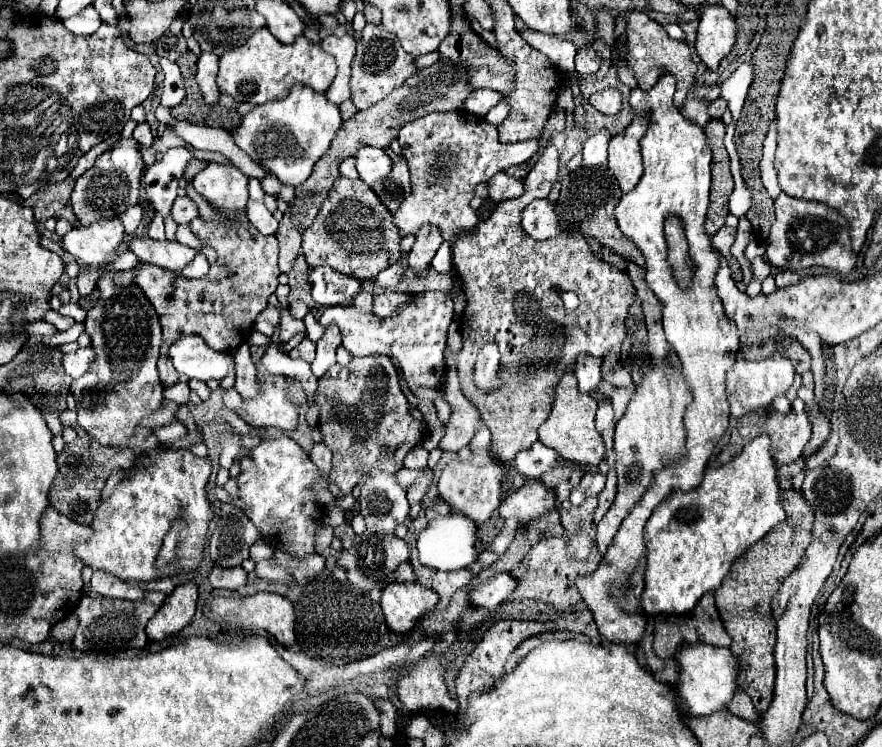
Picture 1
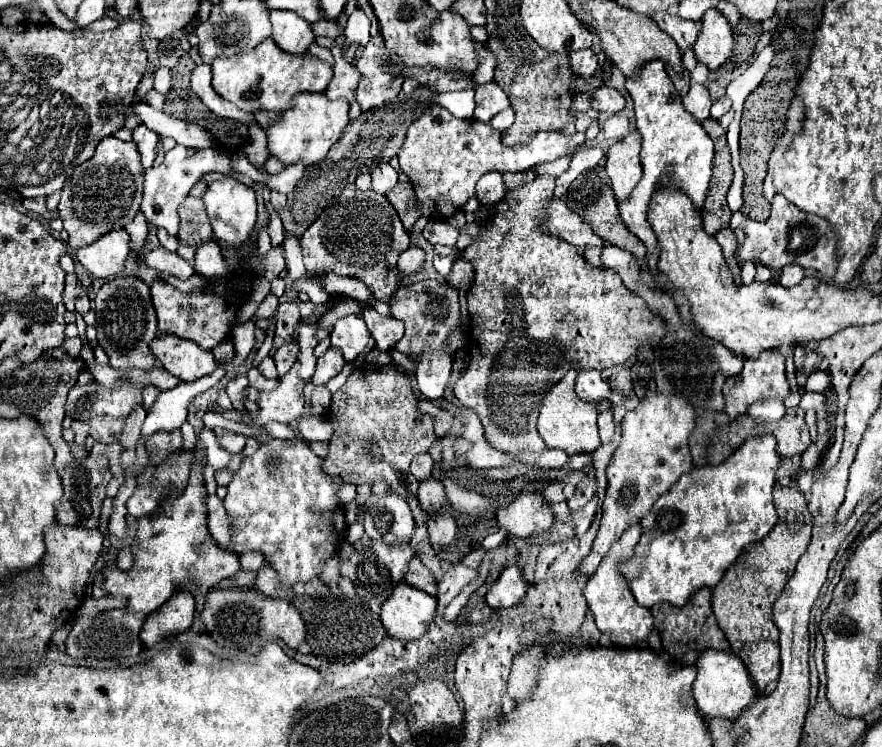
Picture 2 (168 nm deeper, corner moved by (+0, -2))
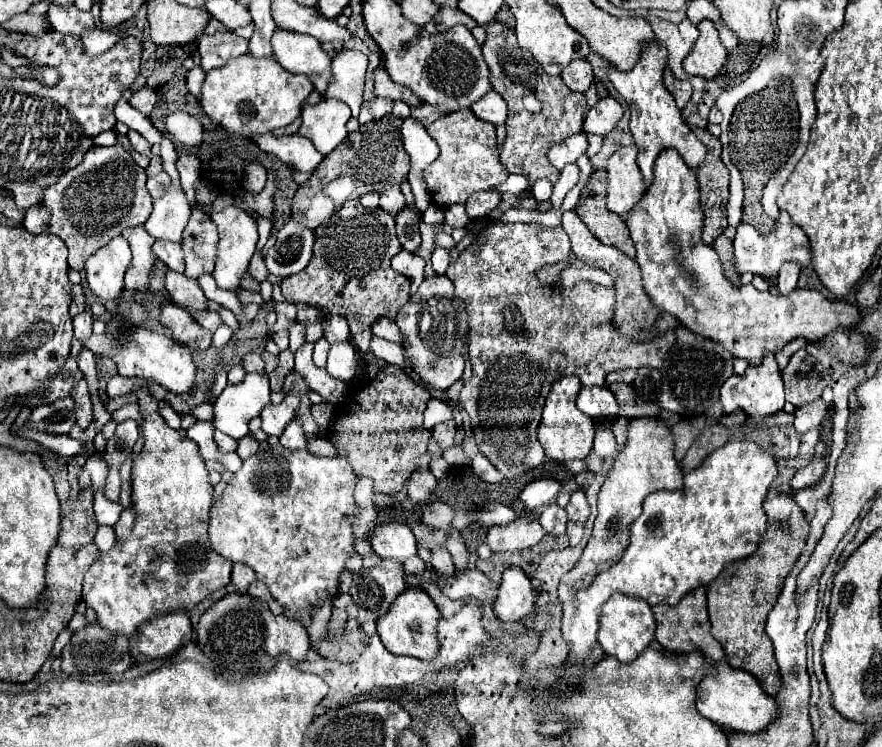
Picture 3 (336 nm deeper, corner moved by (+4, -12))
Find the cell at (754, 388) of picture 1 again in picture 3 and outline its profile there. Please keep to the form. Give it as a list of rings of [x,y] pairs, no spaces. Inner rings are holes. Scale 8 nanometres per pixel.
[[[765,354],[763,362],[759,366],[749,366],[743,376],[733,374],[721,386],[721,404],[723,404],[725,414],[731,414],[735,410],[743,410],[747,416],[751,416],[755,420],[761,420],[765,416],[779,412],[785,404],[785,398],[783,398],[783,380],[781,380],[781,372],[777,368],[775,356]]]

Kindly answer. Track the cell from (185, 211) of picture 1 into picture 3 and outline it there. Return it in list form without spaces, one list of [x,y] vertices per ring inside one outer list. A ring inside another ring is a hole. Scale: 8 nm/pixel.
[[[193,208],[191,220],[183,230],[181,244],[183,244],[183,258],[185,258],[183,274],[187,278],[197,278],[199,274],[213,272],[217,228],[201,208]]]

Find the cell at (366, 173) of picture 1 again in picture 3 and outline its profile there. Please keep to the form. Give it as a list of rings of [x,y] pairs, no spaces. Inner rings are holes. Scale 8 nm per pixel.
[[[391,186],[381,192],[381,208],[387,210],[389,214],[395,216],[403,206],[405,206],[405,196],[399,190],[399,186]]]

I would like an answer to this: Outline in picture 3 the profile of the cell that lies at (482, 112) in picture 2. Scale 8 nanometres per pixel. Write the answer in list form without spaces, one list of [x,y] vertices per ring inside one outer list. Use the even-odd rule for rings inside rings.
[[[487,92],[483,98],[473,102],[471,112],[489,124],[503,124],[507,120],[507,104],[495,92]]]

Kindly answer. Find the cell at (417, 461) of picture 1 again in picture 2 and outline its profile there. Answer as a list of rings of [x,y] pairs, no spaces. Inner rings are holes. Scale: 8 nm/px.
[[[419,454],[419,456],[415,456],[413,462],[411,462],[411,474],[413,474],[419,482],[425,482],[425,480],[431,478],[433,466],[435,466],[435,462],[433,462],[433,458],[431,458],[429,454]]]

